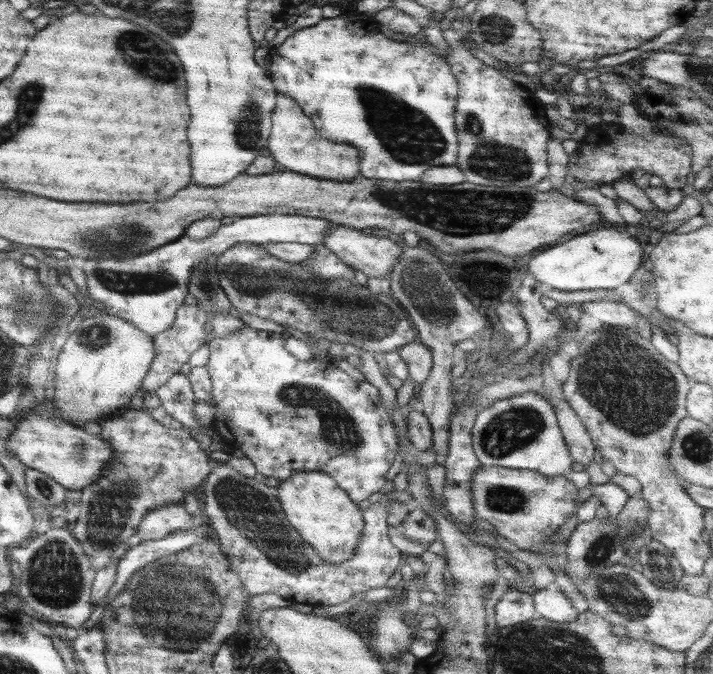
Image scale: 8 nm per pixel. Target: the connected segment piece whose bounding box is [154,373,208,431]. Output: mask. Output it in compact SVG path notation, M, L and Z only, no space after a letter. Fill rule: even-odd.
M173 374L155 389L155 396L159 398L159 404L173 420L177 420L183 428L189 430L206 430L208 426L197 423L193 415L195 399L188 378L181 374Z

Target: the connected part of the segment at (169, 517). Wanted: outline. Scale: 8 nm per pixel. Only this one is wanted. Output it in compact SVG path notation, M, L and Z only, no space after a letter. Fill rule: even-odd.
M183 507L156 508L145 513L143 519L135 527L135 536L139 540L159 540L175 531L187 529L187 527L195 525L197 521L201 521L201 519L187 514Z

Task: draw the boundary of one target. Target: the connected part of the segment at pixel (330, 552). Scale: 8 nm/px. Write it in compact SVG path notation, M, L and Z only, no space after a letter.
M315 471L293 472L276 488L277 500L287 522L321 560L341 563L353 555L353 547L363 529L362 509L330 476Z

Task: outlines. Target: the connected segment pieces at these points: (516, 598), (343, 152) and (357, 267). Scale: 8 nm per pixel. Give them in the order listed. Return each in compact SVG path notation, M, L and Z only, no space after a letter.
M509 588L494 606L497 629L535 618L532 594Z
M275 94L275 108L271 111L271 134L267 140L267 156L257 156L247 168L244 174L257 176L257 174L272 173L275 164L283 166L285 170L325 178L325 180L349 180L357 176L357 154L351 146L335 144L317 134L313 124L307 120L307 116L297 108L297 104L283 96Z
M340 225L328 228L328 232L324 234L324 238L321 238L319 244L325 246L327 250L331 250L343 264L350 266L354 271L362 272L366 277L383 277L387 280L389 280L391 267L397 263L397 259L401 255L401 248L399 248L395 240L365 236L360 231Z

